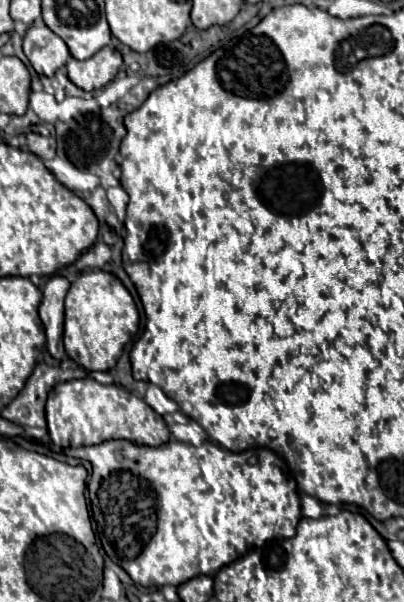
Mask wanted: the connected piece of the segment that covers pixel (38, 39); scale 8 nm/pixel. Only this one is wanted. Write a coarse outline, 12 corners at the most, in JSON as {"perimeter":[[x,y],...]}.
{"perimeter":[[37,20],[23,52],[39,76],[65,66],[67,44]]}

